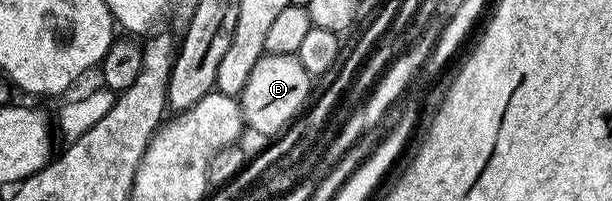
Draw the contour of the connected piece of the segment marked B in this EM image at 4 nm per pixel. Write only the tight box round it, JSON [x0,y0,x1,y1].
[238,55,314,138]

